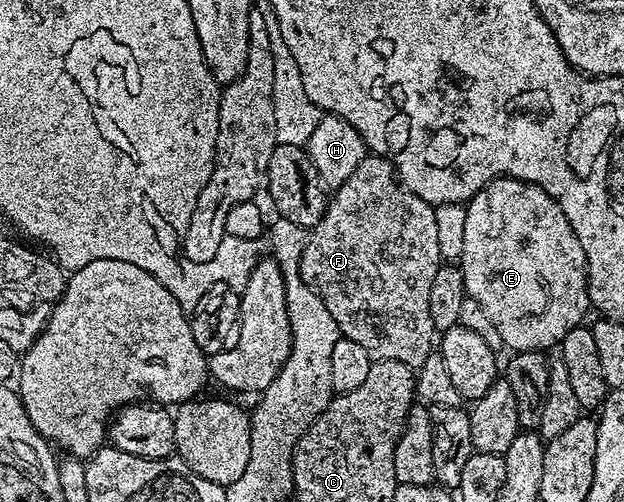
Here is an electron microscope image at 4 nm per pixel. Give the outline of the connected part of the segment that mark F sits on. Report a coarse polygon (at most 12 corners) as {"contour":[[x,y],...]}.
{"contour":[[386,156],[334,187],[299,275],[342,337],[417,368],[435,207]]}

